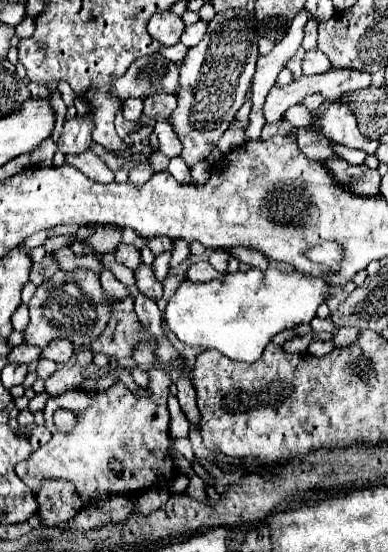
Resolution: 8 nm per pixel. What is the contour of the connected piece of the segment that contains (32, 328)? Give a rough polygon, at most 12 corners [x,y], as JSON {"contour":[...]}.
{"contour":[[57,270],[29,302],[27,344],[89,346],[115,300],[97,272]]}

